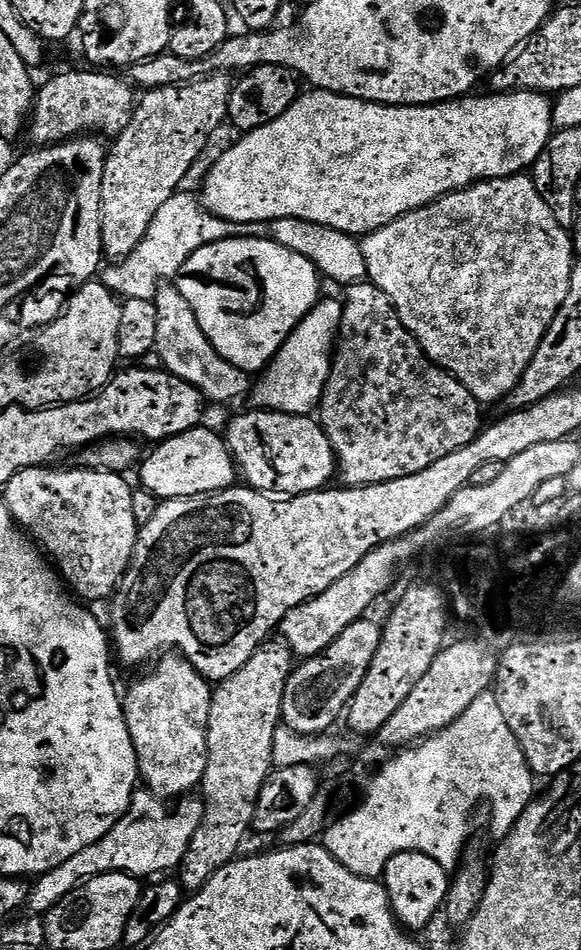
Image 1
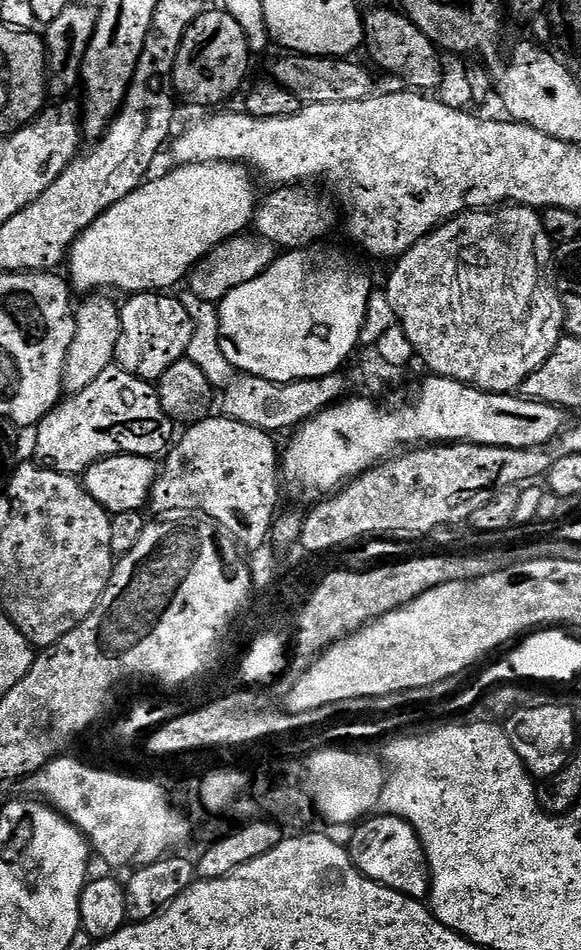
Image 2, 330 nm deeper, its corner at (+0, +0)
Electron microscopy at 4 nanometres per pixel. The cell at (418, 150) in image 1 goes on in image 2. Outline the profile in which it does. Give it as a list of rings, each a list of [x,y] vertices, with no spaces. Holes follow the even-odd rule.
[[[211,160],[205,164],[182,164],[173,167],[173,172],[168,172],[165,176],[149,179],[147,182],[135,188],[126,198],[122,198],[122,202],[118,202],[114,206],[110,206],[110,210],[106,210],[106,214],[102,214],[94,223],[86,229],[81,236],[72,244],[72,250],[68,253],[66,261],[67,275],[70,277],[70,284],[77,293],[80,294],[96,294],[101,290],[112,290],[108,288],[117,288],[123,294],[135,294],[145,290],[172,290],[176,283],[183,281],[188,273],[192,271],[192,267],[206,255],[214,246],[218,246],[223,240],[229,240],[231,236],[241,235],[245,231],[244,228],[253,223],[258,207],[258,196],[256,198],[256,188],[252,185],[254,176],[251,171],[243,164],[227,164],[221,160]]]

